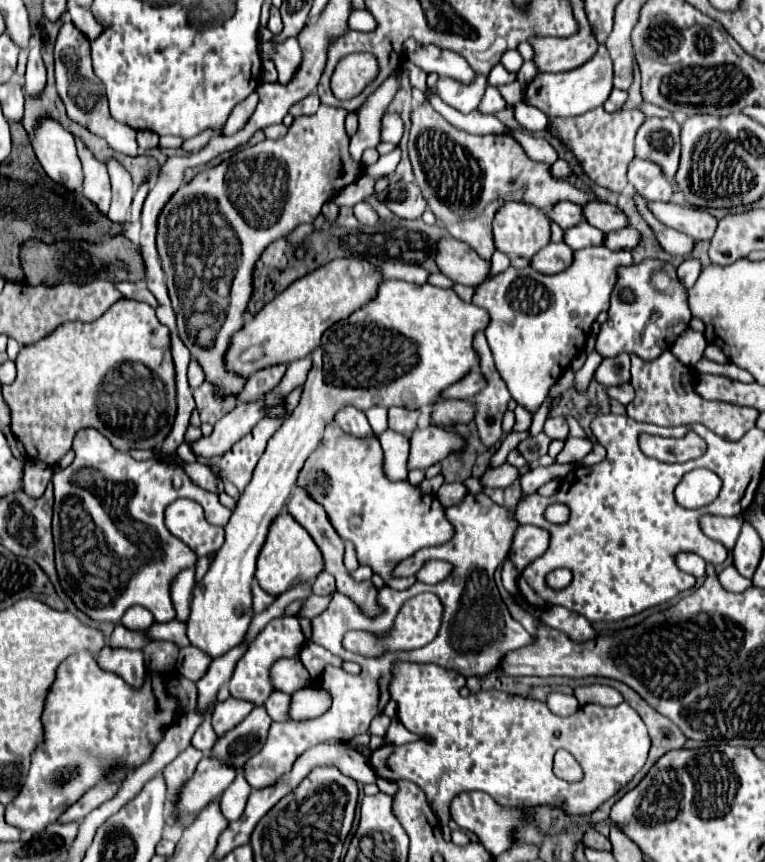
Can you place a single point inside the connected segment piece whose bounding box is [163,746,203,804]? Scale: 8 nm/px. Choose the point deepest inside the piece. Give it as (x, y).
(181, 768)

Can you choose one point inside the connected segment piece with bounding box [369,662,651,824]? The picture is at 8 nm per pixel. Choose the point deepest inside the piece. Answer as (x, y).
(504, 745)

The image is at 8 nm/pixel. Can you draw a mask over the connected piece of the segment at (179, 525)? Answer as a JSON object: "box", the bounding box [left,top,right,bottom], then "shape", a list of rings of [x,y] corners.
{"box":[165,500,223,556],"shape":[[[175,500],[165,510],[165,525],[181,538],[197,556],[217,552],[223,544],[223,528],[205,520],[203,508],[193,500]]]}

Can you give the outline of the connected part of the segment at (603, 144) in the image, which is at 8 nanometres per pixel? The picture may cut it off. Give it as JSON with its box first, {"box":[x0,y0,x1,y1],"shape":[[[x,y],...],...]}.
{"box":[547,108,645,192],"shape":[[[595,108],[579,118],[549,118],[547,130],[577,158],[591,182],[623,192],[627,188],[627,166],[635,158],[635,134],[643,122],[645,116],[641,112],[621,110],[607,114],[603,108]]]}

